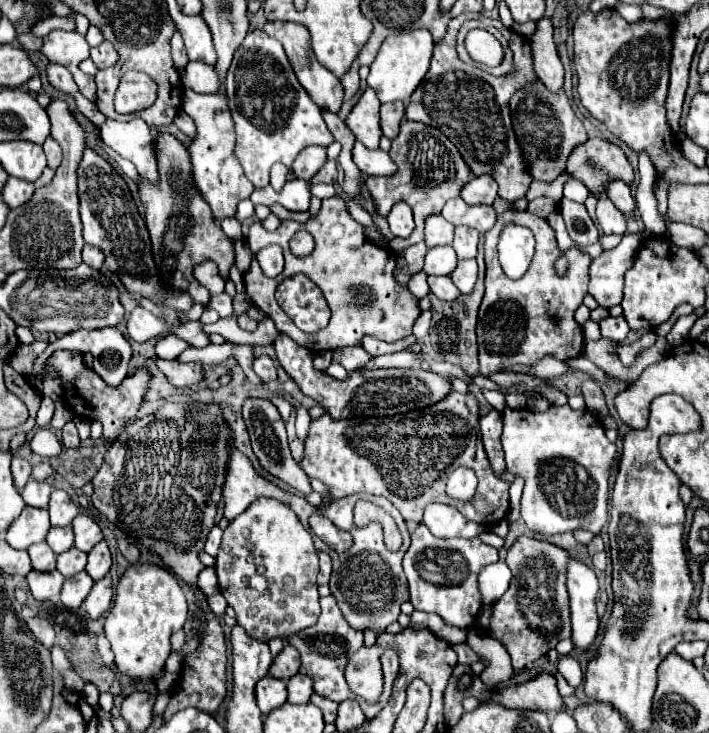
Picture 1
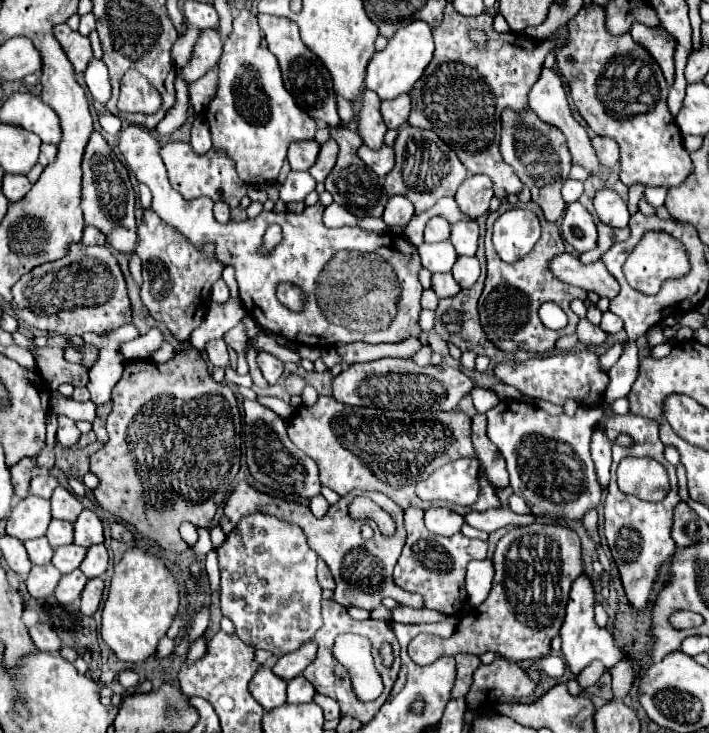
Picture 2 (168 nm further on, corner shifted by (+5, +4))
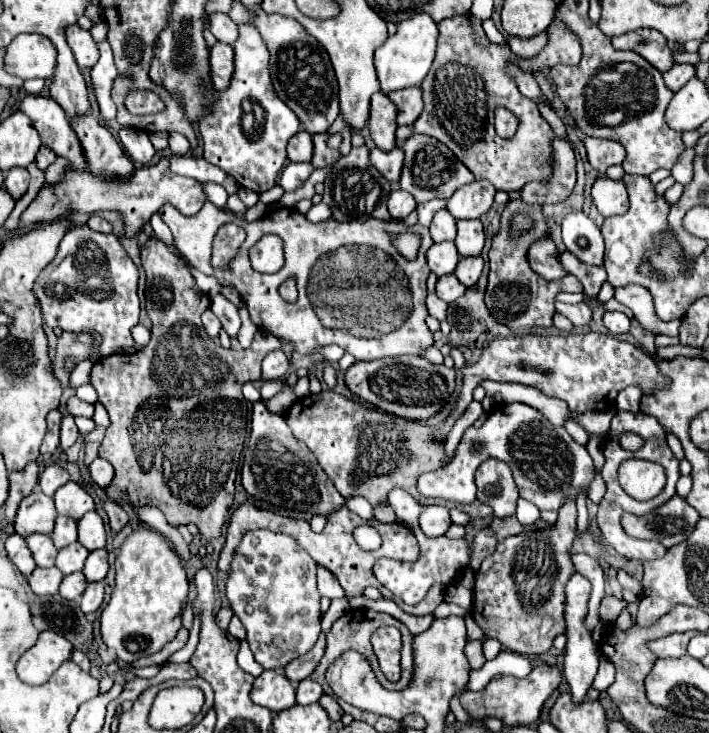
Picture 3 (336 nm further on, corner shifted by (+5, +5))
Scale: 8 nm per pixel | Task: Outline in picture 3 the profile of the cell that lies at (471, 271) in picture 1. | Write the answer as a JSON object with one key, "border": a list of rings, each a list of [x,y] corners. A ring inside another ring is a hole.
{"border":[[[461,257],[455,269],[455,275],[465,287],[473,287],[481,275],[481,269],[483,269],[481,257]]]}

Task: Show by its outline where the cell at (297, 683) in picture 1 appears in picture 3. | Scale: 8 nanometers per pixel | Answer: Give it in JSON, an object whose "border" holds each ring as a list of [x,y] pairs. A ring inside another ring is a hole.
{"border":[[[303,679],[301,683],[297,683],[297,703],[311,705],[311,703],[317,703],[321,695],[323,695],[323,689],[319,683],[311,679]]]}

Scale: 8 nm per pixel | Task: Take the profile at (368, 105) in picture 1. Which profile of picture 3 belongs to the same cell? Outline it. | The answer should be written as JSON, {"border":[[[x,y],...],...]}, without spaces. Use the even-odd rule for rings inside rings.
{"border":[[[373,93],[371,113],[369,113],[369,131],[371,139],[381,151],[391,151],[395,145],[395,115],[397,107],[383,93]]]}

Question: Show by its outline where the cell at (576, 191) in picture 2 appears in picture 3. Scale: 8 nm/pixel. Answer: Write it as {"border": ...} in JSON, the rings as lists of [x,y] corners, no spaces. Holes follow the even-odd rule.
{"border":[[[542,103],[537,104],[540,113],[546,119],[546,121],[550,124],[552,130],[554,131],[557,138],[565,139],[567,136],[567,131],[565,124],[563,121],[558,117],[558,115],[546,105]]]}

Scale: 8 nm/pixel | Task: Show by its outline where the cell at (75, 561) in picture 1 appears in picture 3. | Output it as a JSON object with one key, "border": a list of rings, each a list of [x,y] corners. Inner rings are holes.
{"border":[[[73,543],[73,545],[67,545],[67,547],[59,549],[55,565],[59,567],[59,571],[63,575],[71,575],[71,573],[83,569],[87,555],[89,555],[89,551],[81,543]]]}

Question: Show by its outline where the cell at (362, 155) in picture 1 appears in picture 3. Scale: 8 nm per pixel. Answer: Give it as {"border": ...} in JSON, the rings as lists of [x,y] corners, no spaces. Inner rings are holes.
{"border":[[[371,149],[369,153],[371,165],[391,183],[397,183],[401,177],[401,165],[403,165],[403,151],[393,149],[393,151],[381,151],[381,149]]]}

